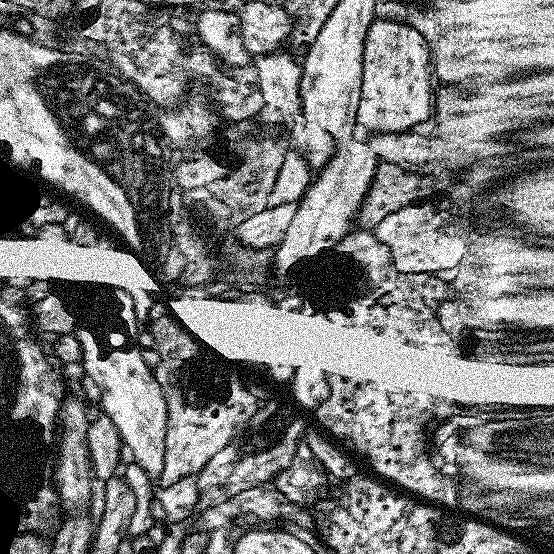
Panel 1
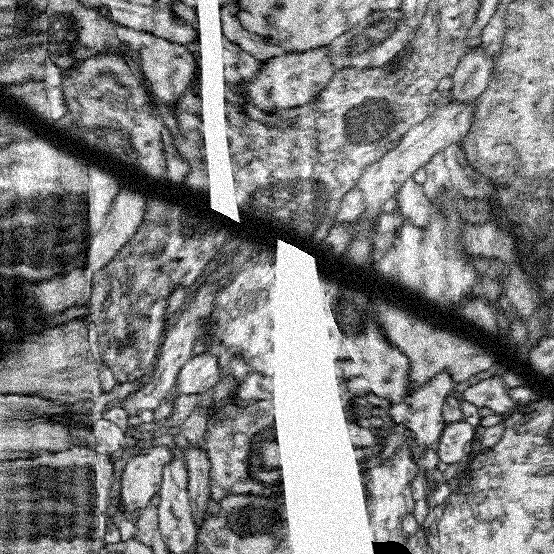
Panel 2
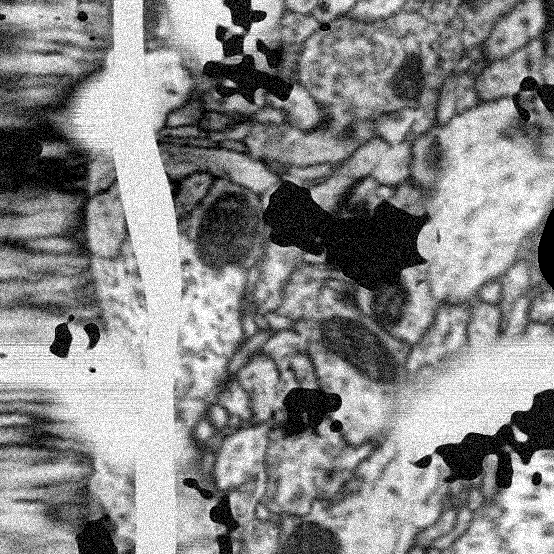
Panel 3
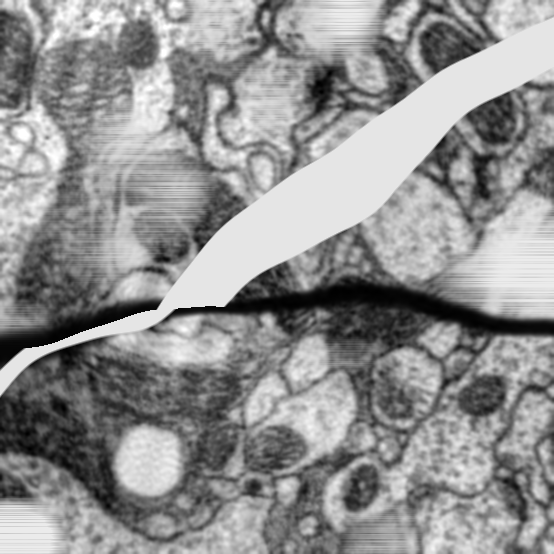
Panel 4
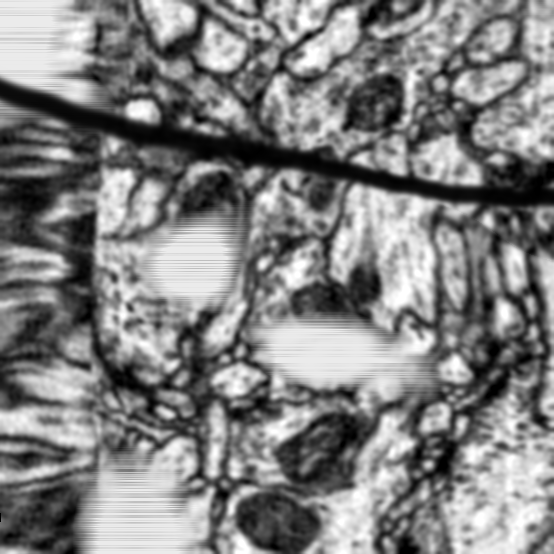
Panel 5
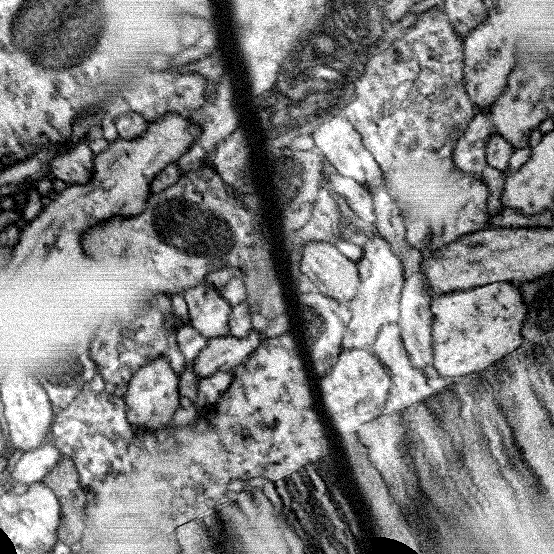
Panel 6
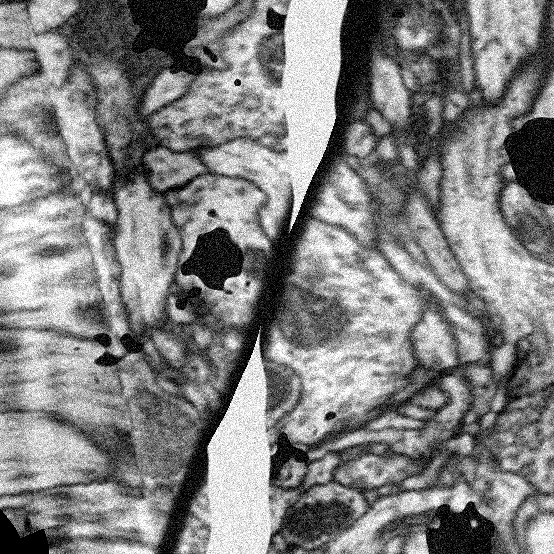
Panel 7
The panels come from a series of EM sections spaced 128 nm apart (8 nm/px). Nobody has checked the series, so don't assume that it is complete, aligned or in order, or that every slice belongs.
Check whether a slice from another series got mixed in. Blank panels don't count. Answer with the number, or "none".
4

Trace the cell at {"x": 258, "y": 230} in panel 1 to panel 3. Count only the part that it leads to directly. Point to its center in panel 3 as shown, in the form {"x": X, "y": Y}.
{"x": 178, "y": 162}

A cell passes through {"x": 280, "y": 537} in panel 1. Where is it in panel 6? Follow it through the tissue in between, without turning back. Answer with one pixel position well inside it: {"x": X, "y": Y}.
{"x": 27, "y": 412}

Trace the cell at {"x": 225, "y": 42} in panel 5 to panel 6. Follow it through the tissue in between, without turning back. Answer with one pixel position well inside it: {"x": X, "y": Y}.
{"x": 531, "y": 190}

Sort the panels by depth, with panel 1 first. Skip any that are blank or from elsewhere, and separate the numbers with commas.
1, 6, 3, 5, 2, 7

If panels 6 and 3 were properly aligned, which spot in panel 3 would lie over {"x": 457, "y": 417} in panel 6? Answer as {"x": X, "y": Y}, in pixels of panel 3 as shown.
{"x": 59, "y": 136}

